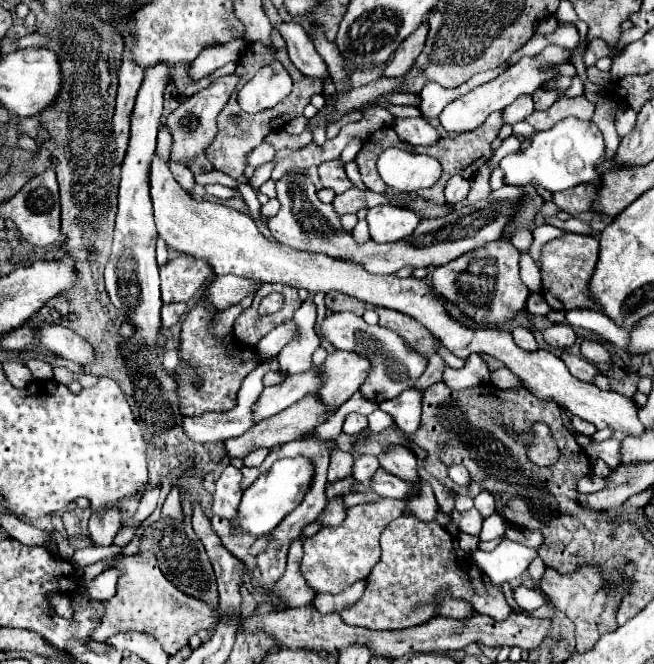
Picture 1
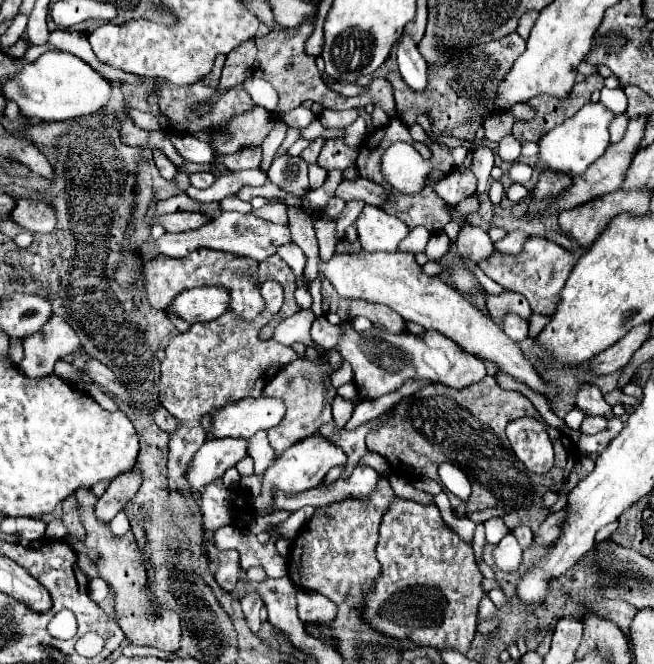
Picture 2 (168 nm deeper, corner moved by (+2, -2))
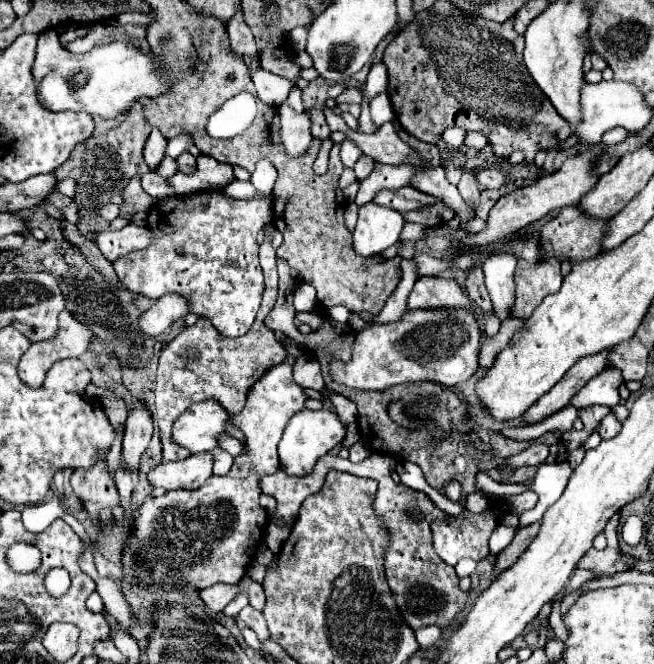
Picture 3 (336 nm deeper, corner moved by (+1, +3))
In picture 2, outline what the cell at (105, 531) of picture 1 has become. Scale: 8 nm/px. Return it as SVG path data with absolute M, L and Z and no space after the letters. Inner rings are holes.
M134 467L130 473L122 473L122 477L114 477L110 481L110 487L96 503L96 517L104 523L110 523L110 519L124 509L124 505L136 495L140 489L142 477L140 471Z

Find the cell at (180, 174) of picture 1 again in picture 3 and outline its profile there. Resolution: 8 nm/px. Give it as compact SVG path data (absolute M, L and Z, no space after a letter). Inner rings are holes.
M153 130L145 144L145 150L143 150L145 162L151 170L155 170L161 164L161 160L165 158L165 148L167 148L167 140L163 138L163 134L159 130Z

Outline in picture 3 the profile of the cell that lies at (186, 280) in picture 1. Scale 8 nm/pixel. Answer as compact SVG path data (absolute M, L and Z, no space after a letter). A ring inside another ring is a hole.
M221 190L167 198L163 202L157 202L147 218L147 226L153 232L159 232L159 240L155 240L155 244L151 244L151 248L147 250L121 256L119 260L113 262L113 268L117 272L119 282L125 284L131 292L143 294L151 300L157 300L169 292L183 294L189 298L191 312L209 318L213 326L227 336L241 336L255 322L257 310L263 300L265 284L259 264L257 234L263 228L263 224L273 218L271 214L273 214L271 202L265 202L261 198L235 200Z

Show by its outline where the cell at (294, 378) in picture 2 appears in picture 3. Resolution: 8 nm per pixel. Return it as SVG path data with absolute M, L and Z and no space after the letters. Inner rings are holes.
M283 362L279 366L269 368L269 372L255 382L251 392L247 394L245 408L235 416L235 426L239 426L245 432L245 448L247 454L235 458L231 472L221 478L209 478L207 484L203 484L197 490L173 490L165 496L147 500L135 514L133 514L133 534L129 540L129 546L123 554L123 564L127 570L131 570L145 586L159 584L159 586L197 586L197 588L209 588L211 584L225 582L225 584L239 584L241 576L249 568L249 564L255 558L255 548L263 540L265 528L267 528L267 512L259 506L259 480L267 474L273 474L279 470L279 454L277 444L283 436L283 430L289 422L289 418L295 412L301 412L305 408L305 402L309 396L305 394L305 388L299 386L293 380L293 366Z

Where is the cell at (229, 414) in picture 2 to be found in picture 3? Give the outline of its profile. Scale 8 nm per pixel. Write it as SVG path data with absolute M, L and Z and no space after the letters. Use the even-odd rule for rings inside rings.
M203 400L193 404L173 428L173 440L185 446L191 454L213 450L219 438L225 436L225 426L233 424L233 414L227 412L217 400Z

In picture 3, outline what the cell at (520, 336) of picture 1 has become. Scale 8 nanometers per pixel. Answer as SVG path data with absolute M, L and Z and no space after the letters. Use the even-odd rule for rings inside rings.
M505 246L503 252L493 254L489 260L483 262L485 286L493 302L493 312L501 322L513 318L511 310L515 304L515 282L513 282L515 266L517 260L511 252L511 246Z

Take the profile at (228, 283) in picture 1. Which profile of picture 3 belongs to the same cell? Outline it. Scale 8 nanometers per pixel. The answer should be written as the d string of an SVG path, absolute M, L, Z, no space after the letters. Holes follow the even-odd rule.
M183 294L161 296L147 312L139 318L139 330L151 336L163 334L175 320L185 318L191 312L189 300Z

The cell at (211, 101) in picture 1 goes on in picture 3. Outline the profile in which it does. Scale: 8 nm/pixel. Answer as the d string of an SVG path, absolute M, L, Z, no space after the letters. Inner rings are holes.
M241 10L231 18L231 22L227 24L227 34L231 40L231 50L245 58L245 60L253 60L257 58L257 44L255 44L255 36L251 34L249 26L243 20Z

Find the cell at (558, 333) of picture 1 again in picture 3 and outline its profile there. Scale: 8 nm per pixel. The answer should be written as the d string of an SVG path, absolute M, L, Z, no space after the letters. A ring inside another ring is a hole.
M475 266L475 268L469 272L465 292L467 292L467 296L477 304L477 308L479 308L481 312L485 312L485 314L491 314L491 312L493 312L491 302L489 302L489 294L487 294L487 288L485 288L485 282L483 282L481 266Z

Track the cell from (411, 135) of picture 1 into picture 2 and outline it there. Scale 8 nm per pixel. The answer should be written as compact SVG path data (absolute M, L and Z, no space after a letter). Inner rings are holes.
M456 147L454 149L454 161L458 167L470 167L472 163L472 149L466 149L466 147Z

